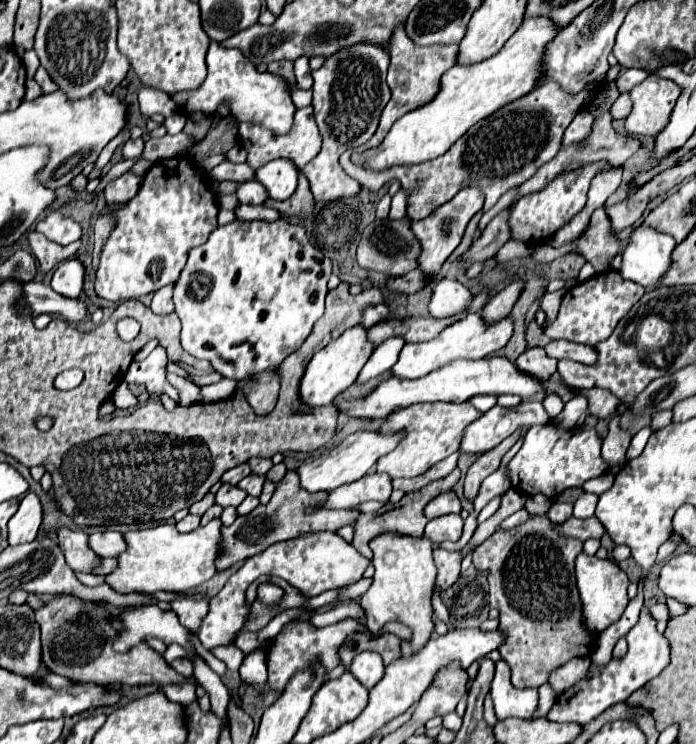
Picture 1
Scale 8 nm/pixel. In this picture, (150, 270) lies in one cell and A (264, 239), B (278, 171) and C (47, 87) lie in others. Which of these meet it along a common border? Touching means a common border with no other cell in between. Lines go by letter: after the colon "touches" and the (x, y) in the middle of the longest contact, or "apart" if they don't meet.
A: touches (190, 250)
B: apart
C: apart

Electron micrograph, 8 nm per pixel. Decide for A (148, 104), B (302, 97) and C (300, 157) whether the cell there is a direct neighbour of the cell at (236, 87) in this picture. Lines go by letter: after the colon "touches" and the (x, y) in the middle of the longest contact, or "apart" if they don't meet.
A: touches (174, 101)
B: touches (291, 100)
C: touches (268, 129)

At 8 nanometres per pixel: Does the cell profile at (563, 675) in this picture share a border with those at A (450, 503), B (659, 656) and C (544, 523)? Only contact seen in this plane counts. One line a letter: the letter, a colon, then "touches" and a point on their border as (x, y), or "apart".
A: apart
B: touches (575, 682)
C: touches (563, 664)

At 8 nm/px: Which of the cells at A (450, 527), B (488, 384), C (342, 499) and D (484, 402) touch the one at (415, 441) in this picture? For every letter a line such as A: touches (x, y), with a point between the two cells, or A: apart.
A: apart
B: touches (425, 403)
C: touches (386, 473)
D: touches (475, 407)

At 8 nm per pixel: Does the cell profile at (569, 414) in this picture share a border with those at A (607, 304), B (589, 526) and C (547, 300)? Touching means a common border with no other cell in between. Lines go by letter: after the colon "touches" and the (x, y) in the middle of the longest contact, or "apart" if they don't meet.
A: apart
B: apart
C: apart

